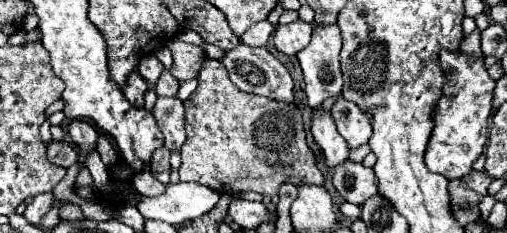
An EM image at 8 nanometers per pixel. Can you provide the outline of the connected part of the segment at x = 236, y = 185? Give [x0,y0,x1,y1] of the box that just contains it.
[179,59,323,197]

